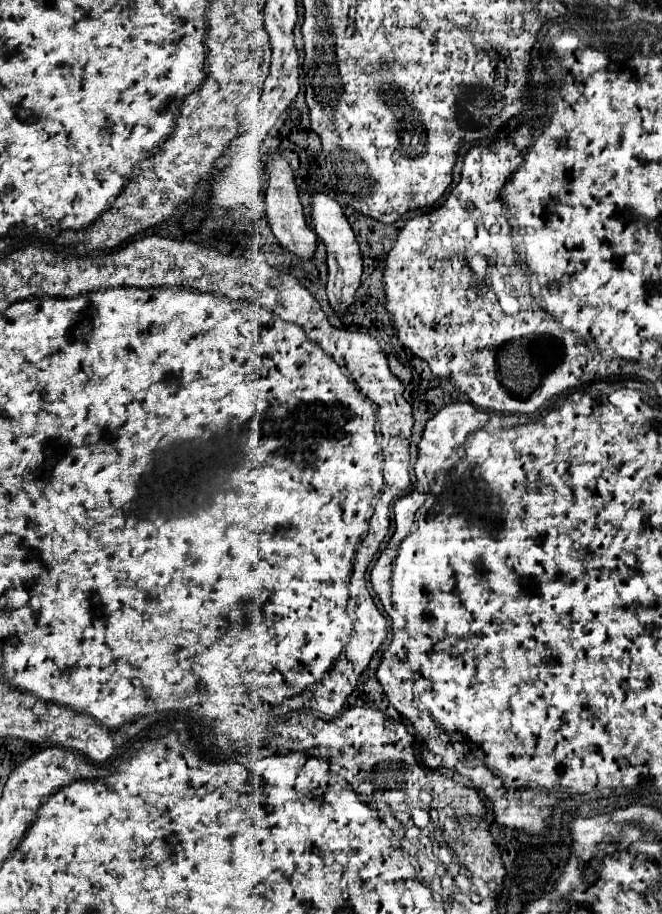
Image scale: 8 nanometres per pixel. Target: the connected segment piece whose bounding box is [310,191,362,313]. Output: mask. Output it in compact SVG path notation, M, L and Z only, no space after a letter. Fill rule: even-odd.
M314 191L312 197L312 221L314 221L314 231L316 235L322 239L322 243L326 245L328 251L328 299L330 305L334 307L336 313L344 313L352 301L354 301L354 293L360 287L360 275L362 275L362 255L358 249L358 243L354 239L352 227L342 211L342 207L326 193L322 191Z

